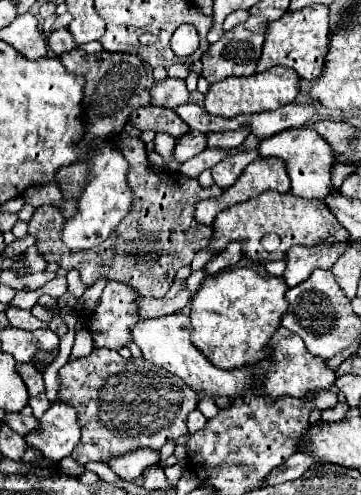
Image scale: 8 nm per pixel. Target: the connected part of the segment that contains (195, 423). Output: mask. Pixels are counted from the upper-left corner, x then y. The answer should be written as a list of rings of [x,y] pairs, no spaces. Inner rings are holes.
[[[193,410],[193,412],[189,414],[189,418],[187,418],[187,428],[189,428],[189,434],[195,434],[197,430],[201,430],[201,428],[205,426],[205,422],[207,422],[207,418],[205,418],[199,410]]]

